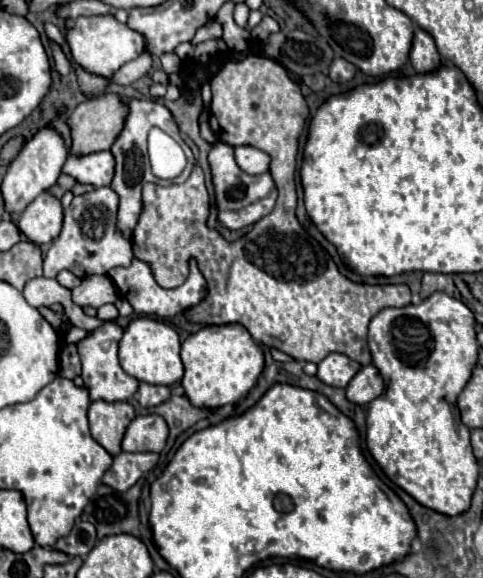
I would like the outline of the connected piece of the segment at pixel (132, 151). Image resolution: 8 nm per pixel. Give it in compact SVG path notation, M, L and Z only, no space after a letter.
M129 99L129 107L131 107L131 113L129 113L129 117L127 117L127 121L125 121L125 129L121 131L121 137L117 137L115 145L111 147L111 153L113 153L113 157L115 157L115 161L117 161L117 179L111 181L109 187L119 195L117 231L119 231L125 239L131 241L133 229L135 229L137 219L139 219L139 215L141 215L141 189L143 189L143 185L149 183L149 181L151 181L151 183L159 183L159 181L161 181L161 179L157 179L157 177L151 173L151 167L149 167L149 155L147 155L147 133L149 133L149 129L151 129L151 127L163 129L167 135L171 135L175 141L179 141L179 145L185 149L187 167L185 167L185 171L183 171L179 177L175 177L171 183L183 183L183 181L189 177L189 173L191 173L191 169L193 169L193 165L195 165L195 157L193 157L189 145L181 139L181 135L179 135L179 125L177 125L173 113L171 113L165 105L161 105L161 103L157 103L157 101Z

